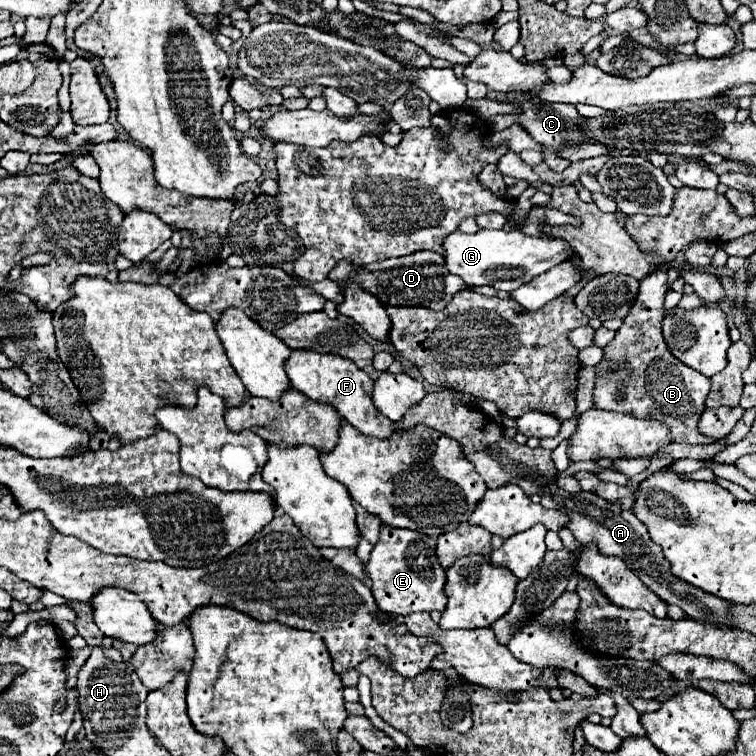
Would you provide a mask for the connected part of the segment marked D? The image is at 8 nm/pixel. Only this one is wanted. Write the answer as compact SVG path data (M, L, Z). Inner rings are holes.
M417 251L413 255L397 257L397 259L385 259L381 263L371 263L359 271L355 277L355 283L359 283L365 291L373 293L383 305L423 305L429 309L445 309L451 297L465 287L461 277L449 273L445 269L445 259L439 253L433 251Z

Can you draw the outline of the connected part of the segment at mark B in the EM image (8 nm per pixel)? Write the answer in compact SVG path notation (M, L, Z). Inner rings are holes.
M659 265L657 269L653 269L653 273L649 273L649 277L641 281L635 305L625 317L615 339L603 349L607 361L625 359L633 375L629 381L625 381L623 389L619 389L617 383L599 377L595 381L595 391L593 391L595 407L633 413L637 417L657 417L671 429L675 443L701 443L701 445L713 443L697 431L697 421L705 411L703 401L709 393L711 383L703 373L685 367L677 357L673 357L661 335L661 321L665 317L665 309L663 309L665 293L667 293L667 271L665 267Z

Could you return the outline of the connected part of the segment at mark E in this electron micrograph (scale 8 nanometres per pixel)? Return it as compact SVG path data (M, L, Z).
M381 527L379 541L373 545L371 557L365 563L365 571L369 579L373 581L371 591L377 601L377 607L385 613L395 613L395 615L409 615L415 611L443 611L447 605L447 595L443 593L445 587L445 569L439 565L437 555L435 555L435 539L425 537L423 533L417 533L413 529L393 529L393 527Z

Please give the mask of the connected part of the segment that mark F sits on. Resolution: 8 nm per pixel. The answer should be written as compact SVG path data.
M293 349L285 363L285 371L289 375L291 385L297 391L305 393L313 401L331 403L337 409L337 413L363 435L383 439L397 429L395 423L389 421L385 415L381 415L373 405L371 401L373 379L365 371L361 371L353 361L331 355L331 353L317 353L313 349Z

